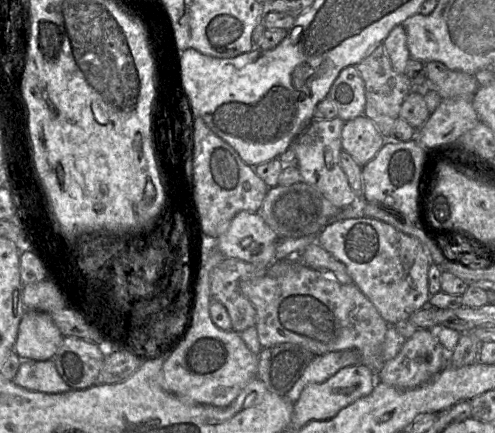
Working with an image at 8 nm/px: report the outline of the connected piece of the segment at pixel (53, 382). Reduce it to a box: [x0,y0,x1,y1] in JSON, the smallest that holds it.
[13,360,71,394]

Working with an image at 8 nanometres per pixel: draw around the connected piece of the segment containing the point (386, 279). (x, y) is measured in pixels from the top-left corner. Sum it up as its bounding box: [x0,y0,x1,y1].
[316,217,431,326]

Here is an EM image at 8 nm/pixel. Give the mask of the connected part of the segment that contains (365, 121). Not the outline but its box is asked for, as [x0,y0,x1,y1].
[341,115,385,166]

